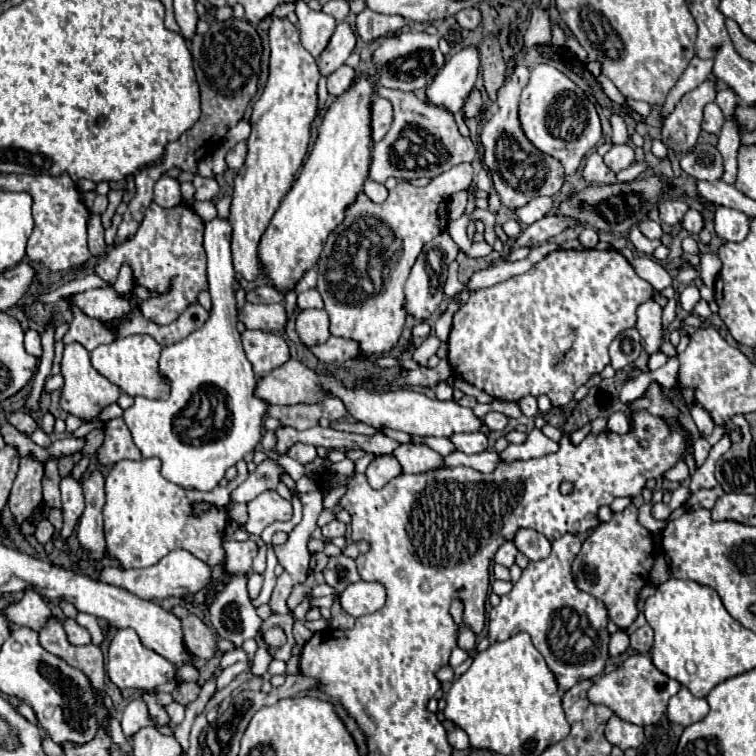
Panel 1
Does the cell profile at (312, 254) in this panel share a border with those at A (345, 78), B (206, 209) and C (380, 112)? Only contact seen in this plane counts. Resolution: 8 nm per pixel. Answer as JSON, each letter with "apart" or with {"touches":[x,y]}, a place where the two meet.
{"A":{"touches":[348,88]},"B":"apart","C":{"touches":[369,119]}}

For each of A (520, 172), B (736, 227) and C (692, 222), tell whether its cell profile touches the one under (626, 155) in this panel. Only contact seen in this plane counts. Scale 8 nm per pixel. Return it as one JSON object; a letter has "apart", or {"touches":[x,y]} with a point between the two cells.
{"A":"apart","B":"apart","C":"apart"}

